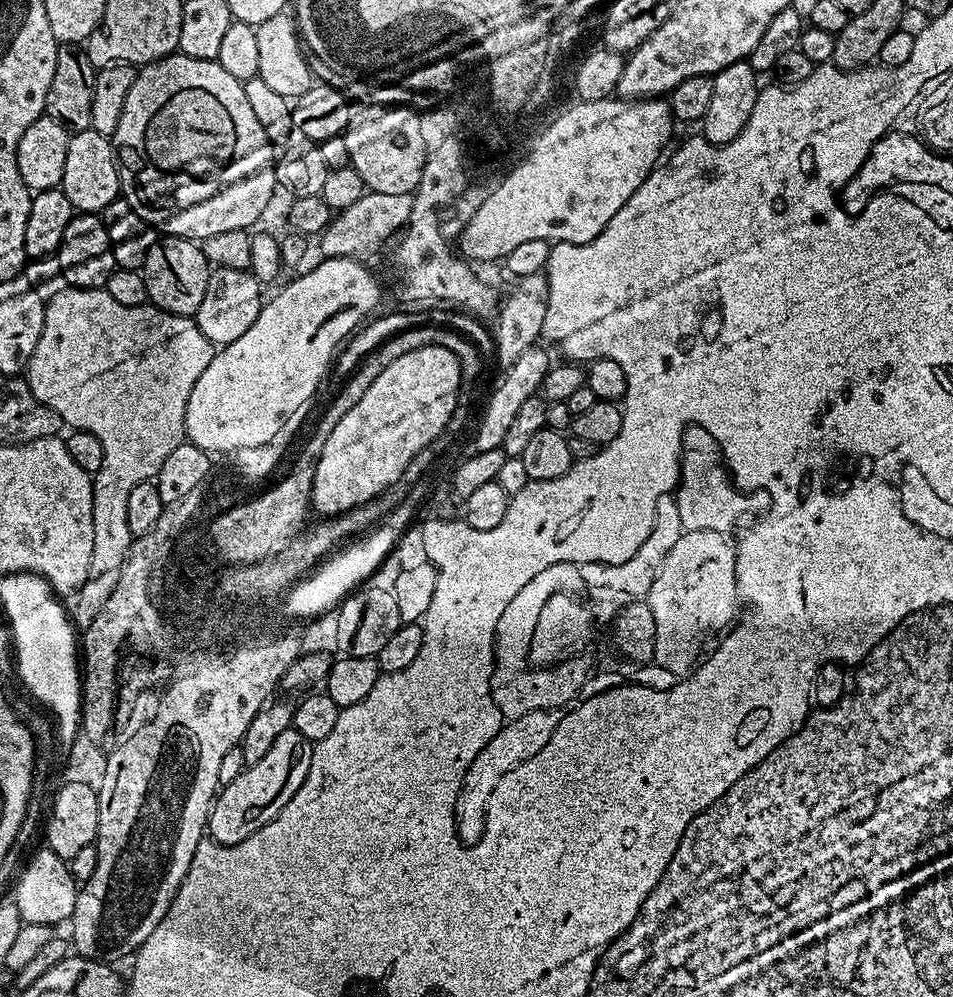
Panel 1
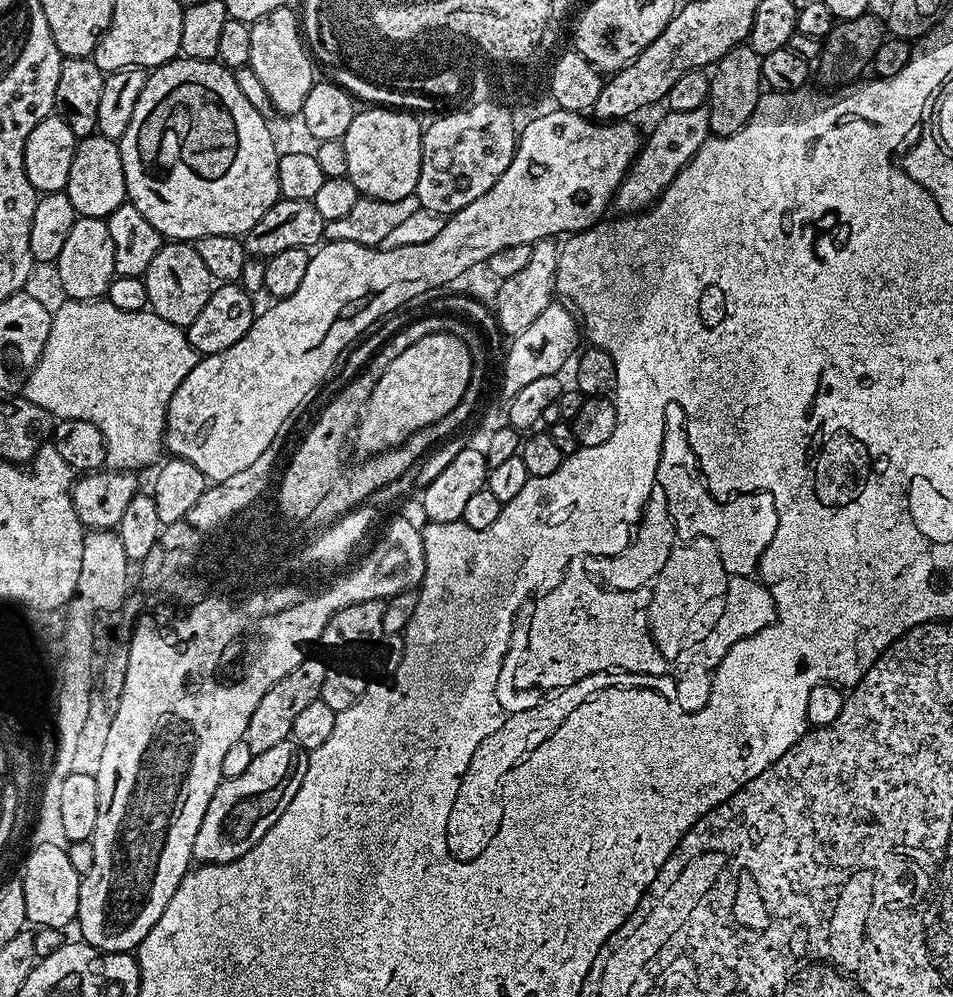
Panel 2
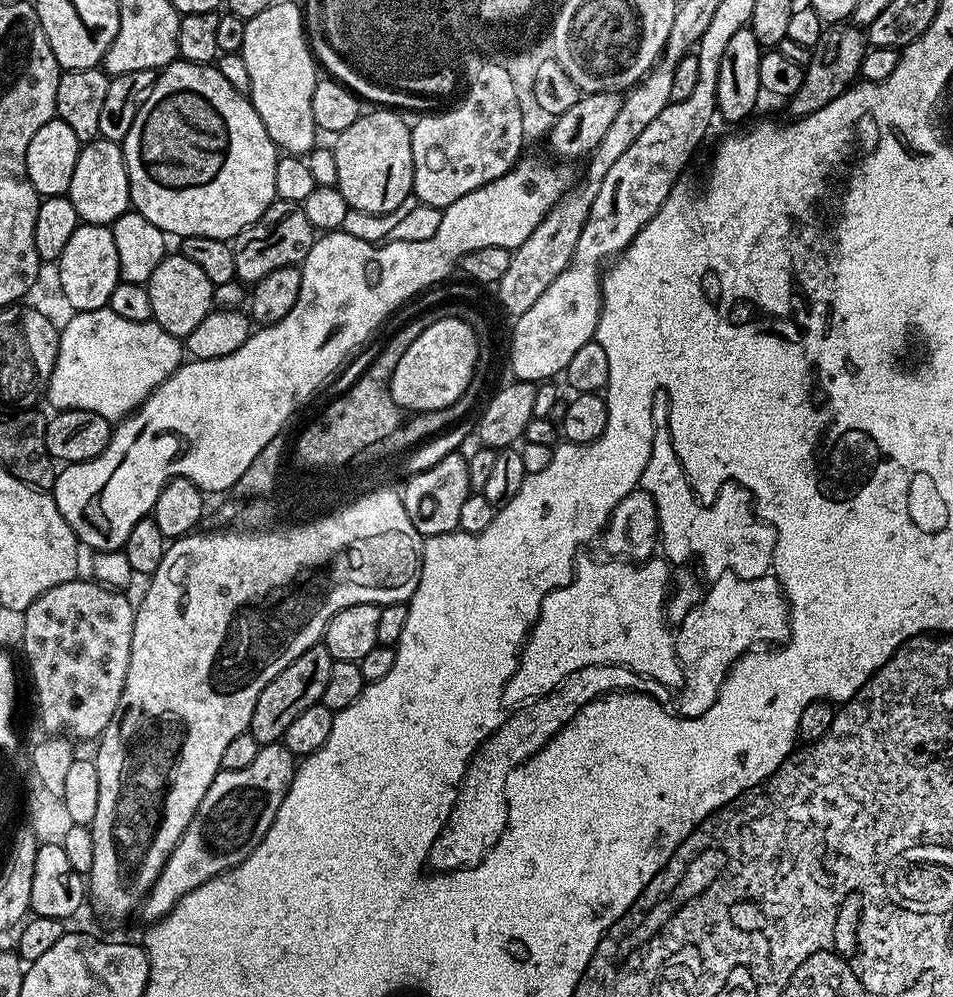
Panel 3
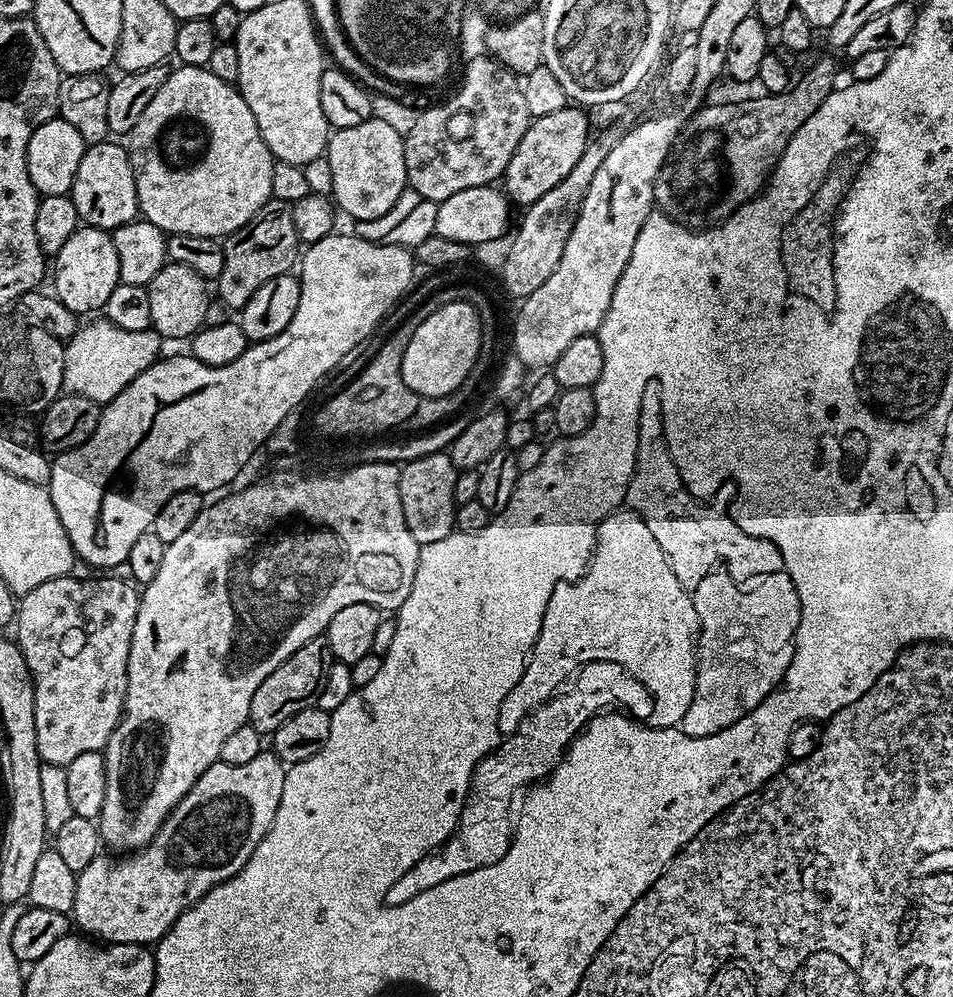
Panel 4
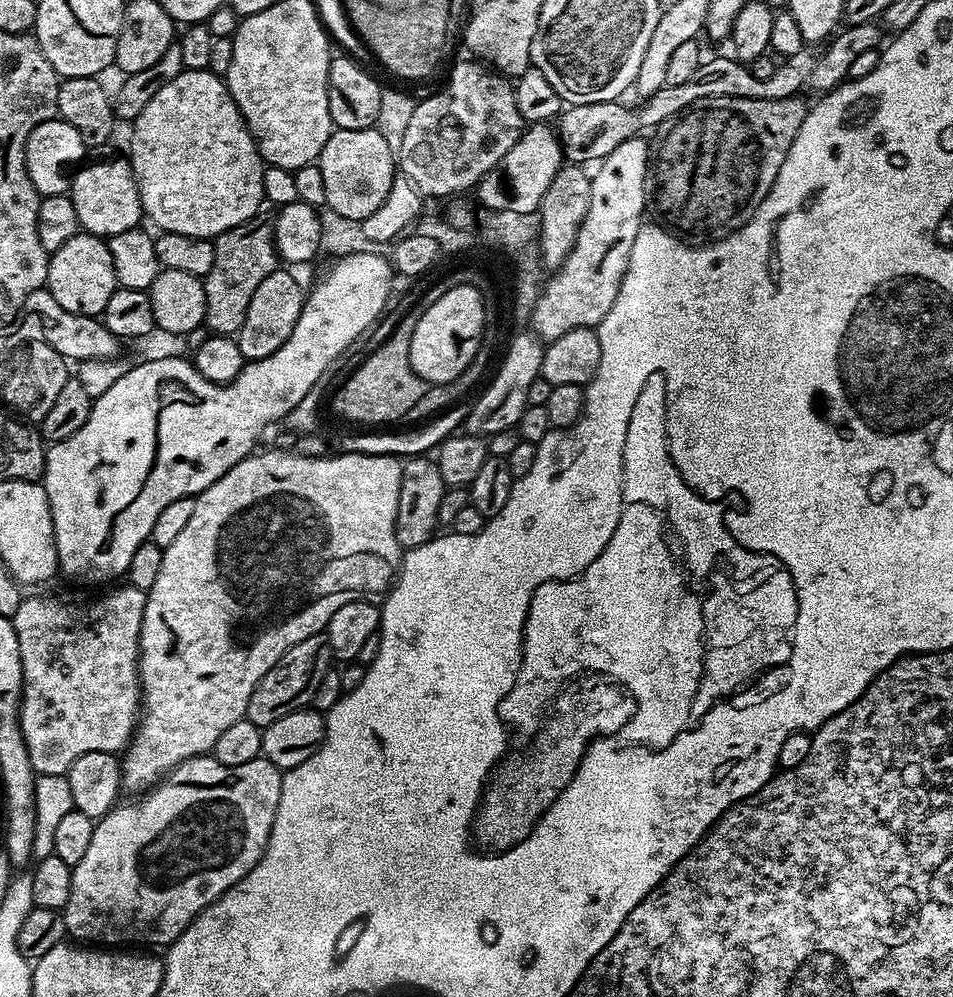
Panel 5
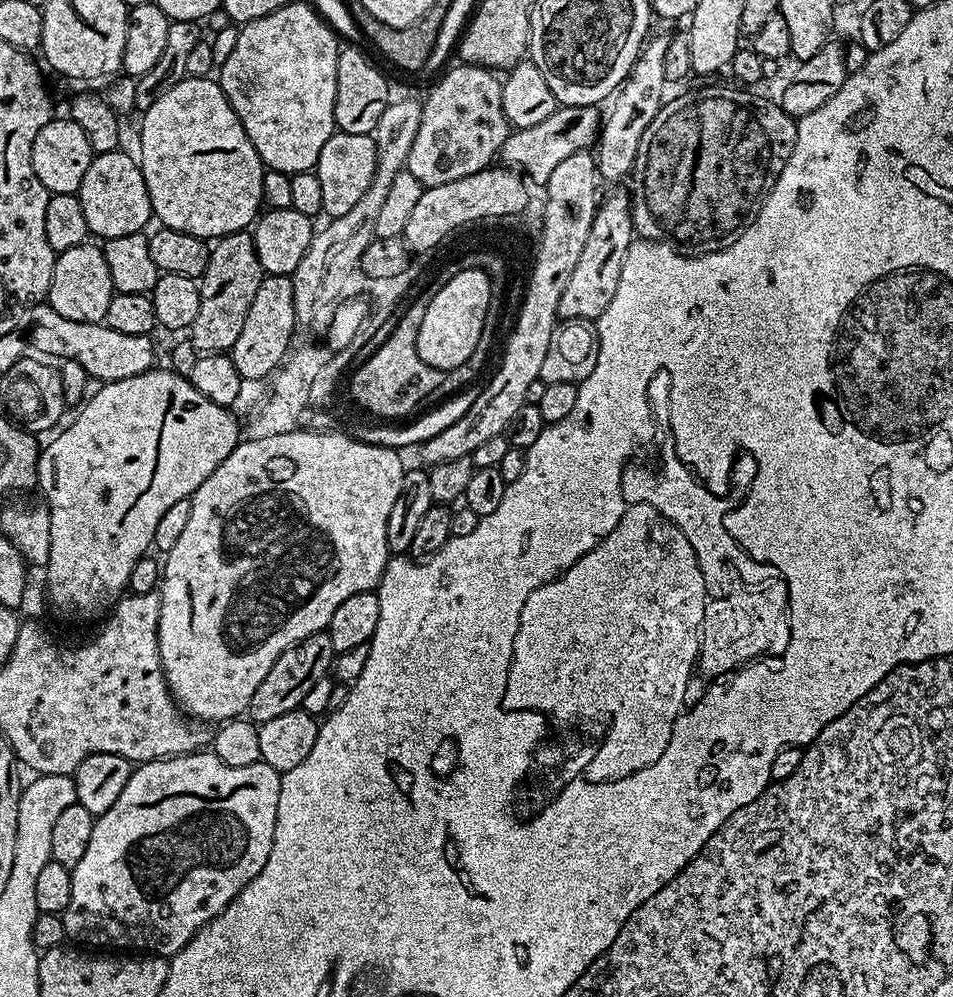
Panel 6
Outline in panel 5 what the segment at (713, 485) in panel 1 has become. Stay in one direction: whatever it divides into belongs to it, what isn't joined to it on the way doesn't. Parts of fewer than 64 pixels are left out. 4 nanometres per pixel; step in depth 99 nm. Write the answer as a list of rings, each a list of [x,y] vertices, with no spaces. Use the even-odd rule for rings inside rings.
[[[659,374],[646,378],[638,398],[634,398],[634,410],[630,410],[626,442],[622,446],[622,494],[625,504],[642,502],[660,511],[667,527],[676,531],[684,547],[682,560],[691,575],[693,572],[696,576],[704,576],[715,566],[716,560],[729,560],[753,572],[756,575],[755,583],[761,584],[782,567],[782,561],[764,555],[763,551],[747,552],[740,545],[743,543],[728,532],[721,509],[716,509],[717,505],[713,501],[704,499],[693,490],[674,466],[666,430],[666,378]]]

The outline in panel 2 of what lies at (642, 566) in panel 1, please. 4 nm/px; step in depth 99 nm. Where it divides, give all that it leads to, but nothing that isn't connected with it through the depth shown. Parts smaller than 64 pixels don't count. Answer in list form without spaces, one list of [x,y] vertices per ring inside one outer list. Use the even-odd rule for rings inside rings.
[[[655,484],[650,490],[650,498],[646,498],[644,513],[640,515],[640,523],[636,525],[636,531],[626,550],[603,558],[585,556],[582,563],[593,580],[618,592],[638,592],[655,581],[677,543],[676,527],[672,525],[670,510],[666,506],[666,494],[662,491],[662,486]]]

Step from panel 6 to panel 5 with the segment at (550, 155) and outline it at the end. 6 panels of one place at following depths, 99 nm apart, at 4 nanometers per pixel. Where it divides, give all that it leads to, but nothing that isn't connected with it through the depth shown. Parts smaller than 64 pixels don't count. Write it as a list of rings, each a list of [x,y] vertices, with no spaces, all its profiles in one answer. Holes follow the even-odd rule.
[[[805,46],[798,54],[790,54],[786,62],[770,74],[770,78],[754,78],[747,66],[731,55],[716,56],[713,60],[705,59],[700,69],[687,82],[678,86],[659,88],[653,96],[647,97],[637,108],[628,109],[624,102],[607,100],[593,104],[573,104],[563,109],[558,120],[560,146],[564,150],[565,161],[576,166],[587,165],[587,160],[599,162],[606,159],[622,142],[632,136],[644,134],[647,128],[656,128],[660,123],[671,121],[685,108],[706,98],[754,98],[755,100],[785,100],[797,95],[808,83],[810,74],[818,59],[815,47]]]

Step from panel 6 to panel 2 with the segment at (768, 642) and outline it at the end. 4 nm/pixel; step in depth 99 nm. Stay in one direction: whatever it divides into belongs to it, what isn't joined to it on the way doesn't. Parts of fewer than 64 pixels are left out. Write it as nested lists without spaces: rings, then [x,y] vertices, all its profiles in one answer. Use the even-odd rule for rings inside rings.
[[[733,576],[729,579],[728,589],[724,591],[722,605],[724,609],[716,620],[716,625],[701,638],[700,641],[689,643],[678,654],[671,665],[671,675],[676,678],[675,705],[681,712],[697,712],[706,706],[712,689],[712,675],[717,666],[726,658],[730,646],[742,642],[742,638],[750,638],[758,634],[766,626],[776,623],[776,607],[770,590],[759,579],[752,576]]]

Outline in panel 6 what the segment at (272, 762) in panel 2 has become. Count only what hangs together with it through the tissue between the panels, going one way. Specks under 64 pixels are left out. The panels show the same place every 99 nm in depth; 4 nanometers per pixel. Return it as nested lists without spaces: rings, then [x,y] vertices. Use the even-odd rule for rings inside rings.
[[[197,750],[194,752],[185,752],[182,756],[169,756],[163,760],[149,760],[141,763],[139,766],[133,767],[132,776],[126,782],[126,790],[122,790],[122,794],[118,794],[118,802],[114,802],[114,806],[110,806],[110,810],[106,810],[106,814],[95,817],[96,825],[90,834],[90,842],[86,846],[86,854],[82,854],[78,866],[71,869],[72,889],[70,890],[70,906],[66,906],[63,912],[64,917],[64,934],[69,941],[75,942],[80,946],[95,946],[100,950],[139,950],[144,954],[155,954],[165,958],[171,958],[176,955],[178,950],[182,950],[186,946],[186,942],[190,942],[190,938],[196,936],[198,930],[202,930],[202,926],[206,926],[220,911],[224,909],[231,900],[238,895],[240,891],[254,879],[262,870],[262,866],[266,866],[266,862],[270,858],[270,846],[274,842],[274,826],[278,818],[278,790],[280,789],[281,773],[275,772],[268,764],[263,762],[254,766],[226,766],[226,762],[222,762],[210,750]]]

